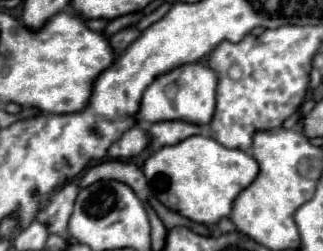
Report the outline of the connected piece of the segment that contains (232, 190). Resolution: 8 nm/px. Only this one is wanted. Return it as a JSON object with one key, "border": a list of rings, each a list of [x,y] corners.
{"border":[[[197,134],[155,150],[145,160],[143,172],[153,196],[169,210],[179,212],[197,224],[217,224],[221,218],[231,214],[231,202],[235,202],[239,190],[245,190],[255,180],[259,164],[243,150],[225,148],[211,136]]]}

